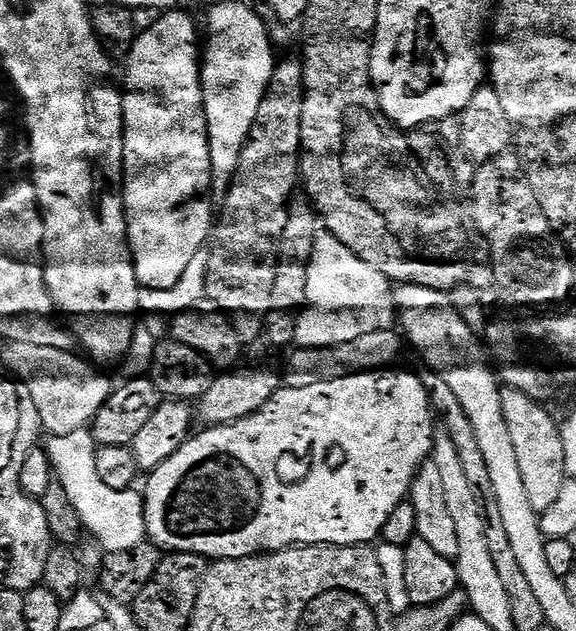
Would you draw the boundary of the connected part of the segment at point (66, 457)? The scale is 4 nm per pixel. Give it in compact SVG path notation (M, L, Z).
M80 427L75 429L75 433L49 435L47 441L49 463L53 467L55 480L63 485L64 492L70 497L84 530L98 539L96 542L100 550L108 553L119 549L135 549L135 545L146 542L145 500L142 492L137 489L111 489L99 481L99 473L93 467L95 444L92 430Z

